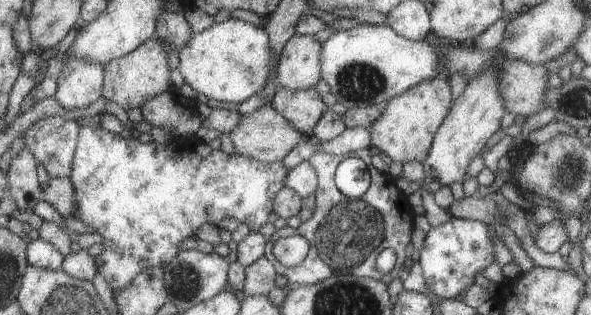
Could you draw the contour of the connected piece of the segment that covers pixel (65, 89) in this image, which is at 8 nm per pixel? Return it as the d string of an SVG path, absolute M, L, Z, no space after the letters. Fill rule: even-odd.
M77 59L71 62L70 68L60 74L53 84L56 89L53 98L67 110L80 109L99 99L102 94L104 68L101 63L84 63Z

